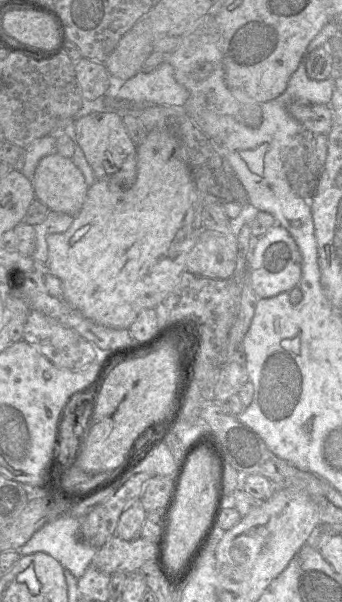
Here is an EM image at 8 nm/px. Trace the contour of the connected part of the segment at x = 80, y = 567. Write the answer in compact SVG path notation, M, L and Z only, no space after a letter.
M68 513L49 520L45 523L20 549L16 549L21 556L30 555L36 552L44 552L55 558L61 565L76 578L83 576L99 549L90 547L78 541L76 534L80 528L81 520Z

